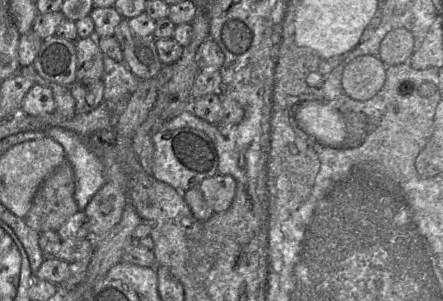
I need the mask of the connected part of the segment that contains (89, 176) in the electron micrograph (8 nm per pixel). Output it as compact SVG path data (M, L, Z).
M61 127L46 130L46 136L60 143L66 161L73 169L75 177L75 200L80 211L84 211L93 196L106 183L102 162L88 147L86 140L75 132Z

